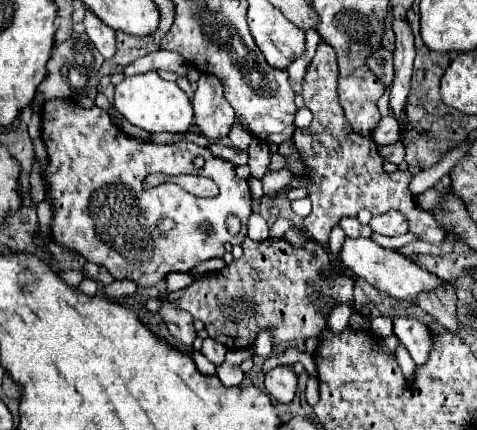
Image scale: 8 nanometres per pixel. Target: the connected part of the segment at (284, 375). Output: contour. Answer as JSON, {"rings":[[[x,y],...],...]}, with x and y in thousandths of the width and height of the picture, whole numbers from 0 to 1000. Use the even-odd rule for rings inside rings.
{"rings":[[[577,853],[556,867],[556,905],[577,933],[606,937],[623,909],[623,872],[610,853]]]}

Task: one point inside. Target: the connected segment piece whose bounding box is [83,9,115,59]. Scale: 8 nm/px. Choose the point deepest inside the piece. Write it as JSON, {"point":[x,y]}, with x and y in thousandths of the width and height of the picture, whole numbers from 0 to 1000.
{"point":[216,88]}

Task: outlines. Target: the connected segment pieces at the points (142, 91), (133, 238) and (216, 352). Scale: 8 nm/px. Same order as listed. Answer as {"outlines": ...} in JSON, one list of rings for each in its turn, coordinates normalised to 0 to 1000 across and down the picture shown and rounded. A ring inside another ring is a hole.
{"outlines":[[[[312,165],[304,174],[262,179],[249,198],[241,198],[241,230],[237,249],[249,258],[258,277],[266,277],[275,291],[308,305],[308,309],[388,309],[405,286],[405,249],[392,221],[375,207],[371,193],[338,184],[325,165]]],[[[103,230],[90,240],[86,323],[99,342],[99,365],[103,365],[90,412],[103,426],[99,453],[111,481],[111,509],[107,509],[111,556],[128,570],[140,570],[145,579],[157,579],[182,607],[224,621],[241,649],[275,649],[296,667],[317,667],[317,663],[329,663],[338,649],[346,649],[350,635],[363,635],[363,630],[392,635],[409,616],[434,602],[468,598],[472,588],[468,570],[476,560],[484,570],[505,570],[509,556],[518,551],[518,509],[530,495],[522,430],[514,416],[501,416],[493,407],[493,388],[484,379],[447,365],[434,342],[417,342],[400,328],[329,337],[329,333],[279,323],[262,314],[258,305],[249,305],[216,253],[208,249],[174,253],[153,230]],[[417,360],[430,365],[430,388],[409,398],[400,374]],[[317,402],[342,402],[350,412],[379,407],[379,402],[438,412],[455,426],[463,449],[451,463],[421,463],[421,458],[409,458],[384,444],[375,430],[354,426],[354,421],[329,435],[304,435],[304,412]],[[480,500],[493,500],[505,509],[505,542],[497,551],[476,542],[472,514]],[[333,509],[358,509],[367,528],[350,542],[338,542],[329,533]],[[426,514],[442,519],[442,547],[430,547],[417,533]]],[[[434,784],[434,788],[426,793],[426,812],[421,812],[421,821],[426,821],[442,844],[463,849],[463,844],[468,844],[468,835],[472,835],[476,807],[472,807],[472,802],[463,802],[463,798],[455,798],[455,793],[447,793],[442,784]]]]}

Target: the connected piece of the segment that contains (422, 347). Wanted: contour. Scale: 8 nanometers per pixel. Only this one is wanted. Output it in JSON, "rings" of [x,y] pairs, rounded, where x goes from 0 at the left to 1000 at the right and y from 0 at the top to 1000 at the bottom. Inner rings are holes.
{"rings":[[[828,737],[824,774],[857,812],[857,821],[874,849],[895,840],[895,826],[904,812],[904,779],[887,751],[878,751],[874,742],[862,742],[862,737]]]}

